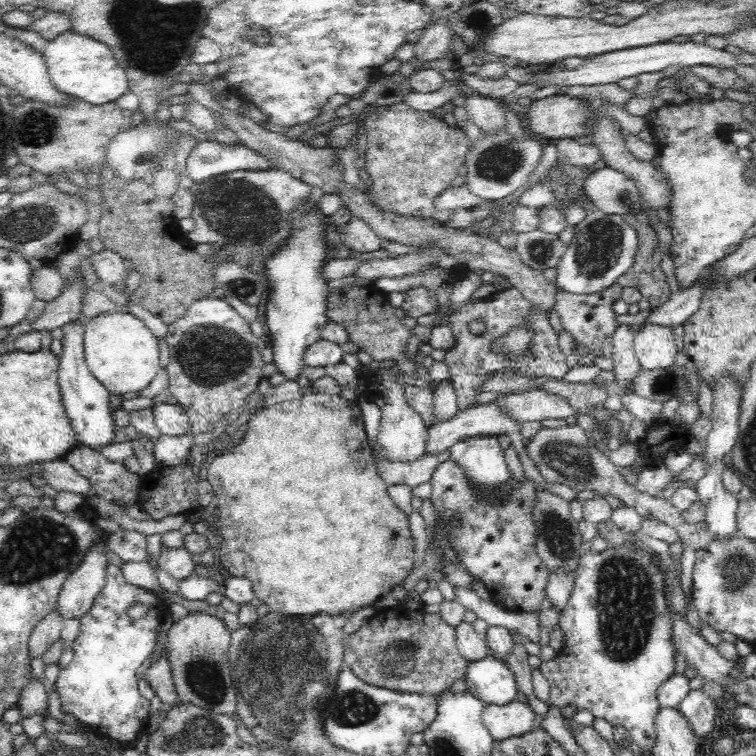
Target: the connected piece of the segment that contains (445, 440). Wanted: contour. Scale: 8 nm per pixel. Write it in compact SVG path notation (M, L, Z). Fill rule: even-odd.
M493 402L483 405L474 405L466 410L459 410L450 420L434 423L429 427L426 454L440 454L444 450L448 450L456 442L461 441L466 437L475 437L478 435L498 436L499 434L508 434L511 438L511 446L514 447L519 460L522 463L522 468L526 478L530 478L535 482L537 491L548 490L552 483L544 480L540 474L540 470L536 468L530 456L526 454L524 443L522 441L523 435L520 433L520 424L509 416L503 414L503 410L499 409Z

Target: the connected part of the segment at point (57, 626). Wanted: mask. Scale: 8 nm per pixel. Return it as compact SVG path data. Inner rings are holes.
M56 608L52 609L38 622L28 642L30 660L36 656L44 656L49 646L60 638L62 626L64 626L64 617L60 615L60 611Z

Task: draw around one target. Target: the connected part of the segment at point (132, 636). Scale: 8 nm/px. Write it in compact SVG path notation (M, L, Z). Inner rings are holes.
M109 564L105 567L105 583L98 596L95 596L90 611L79 618L80 634L76 640L69 644L74 650L74 658L62 668L58 674L56 691L60 695L60 706L64 714L70 714L82 724L88 724L98 730L106 738L116 738L120 744L134 743L138 738L138 732L142 728L142 720L147 721L151 703L140 695L138 679L140 678L140 667L142 662L150 656L157 643L160 616L162 606L167 601L160 599L153 592L148 592L138 586L134 586L124 578L121 567ZM142 602L148 607L148 614L144 618L130 618L127 614L129 604Z

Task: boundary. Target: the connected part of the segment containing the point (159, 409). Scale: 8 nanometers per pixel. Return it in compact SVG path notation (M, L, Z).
M157 403L152 410L156 426L164 438L184 436L192 428L185 409L180 405Z

